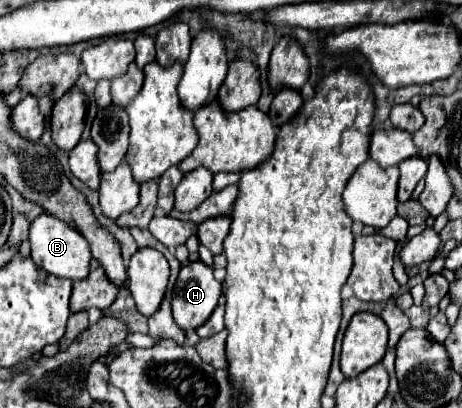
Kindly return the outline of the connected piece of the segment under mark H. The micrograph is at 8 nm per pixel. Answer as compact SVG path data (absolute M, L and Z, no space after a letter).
M201 260L181 268L171 296L173 318L179 328L191 330L201 326L217 306L221 282L213 278L213 270Z

